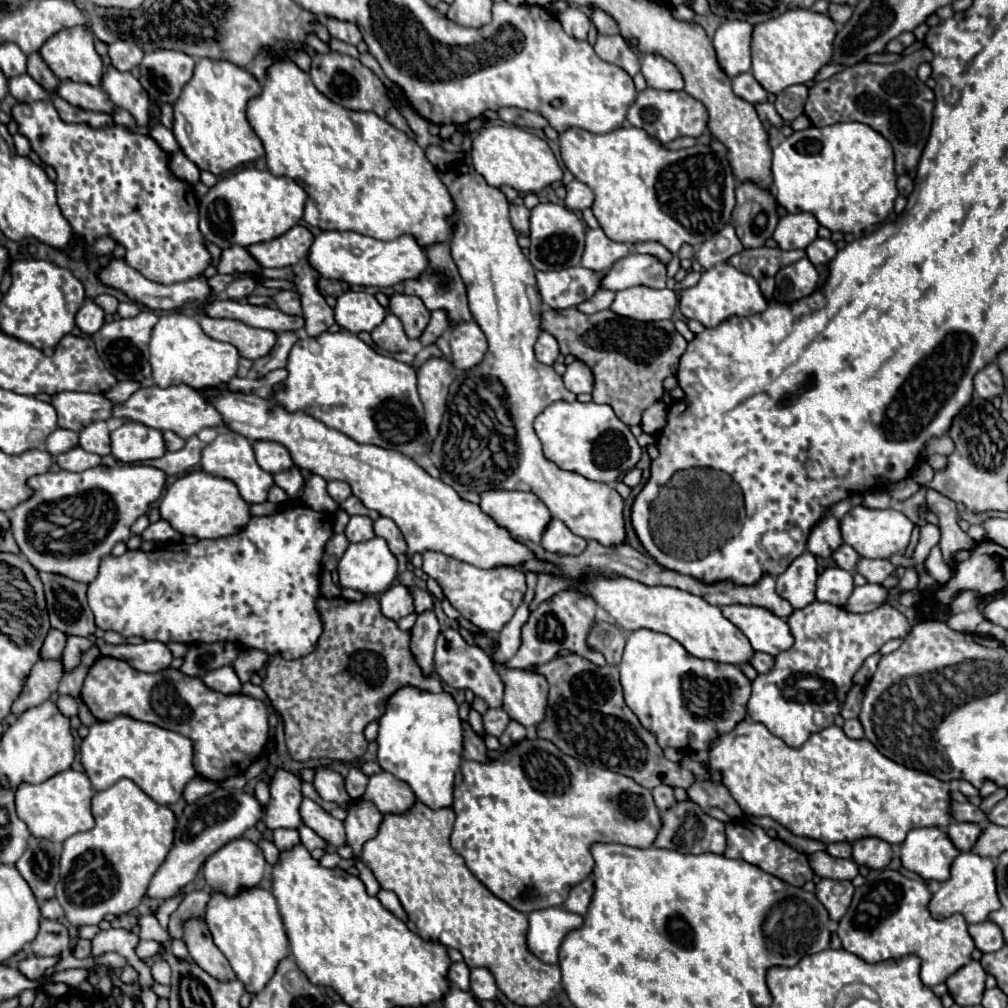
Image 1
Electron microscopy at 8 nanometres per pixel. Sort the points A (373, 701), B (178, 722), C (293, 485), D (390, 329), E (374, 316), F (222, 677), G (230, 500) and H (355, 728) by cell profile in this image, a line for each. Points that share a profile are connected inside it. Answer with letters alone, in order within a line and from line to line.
A H
B
C
D
E
F
G

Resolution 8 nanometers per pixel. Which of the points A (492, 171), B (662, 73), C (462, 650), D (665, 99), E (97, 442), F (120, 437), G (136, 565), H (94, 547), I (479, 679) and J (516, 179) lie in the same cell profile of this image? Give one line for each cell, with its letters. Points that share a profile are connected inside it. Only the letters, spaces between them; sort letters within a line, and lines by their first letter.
A J
B
C I
D
E
F
G
H

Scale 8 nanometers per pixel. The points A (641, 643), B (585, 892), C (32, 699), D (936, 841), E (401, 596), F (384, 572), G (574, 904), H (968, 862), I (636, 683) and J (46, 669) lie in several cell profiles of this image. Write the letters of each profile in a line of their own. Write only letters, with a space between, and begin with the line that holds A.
A I
B G
C J
D
E
F
H

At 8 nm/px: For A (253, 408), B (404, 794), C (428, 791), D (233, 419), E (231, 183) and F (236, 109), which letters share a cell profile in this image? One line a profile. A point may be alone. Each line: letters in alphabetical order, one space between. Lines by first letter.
A D
B
C
E
F

